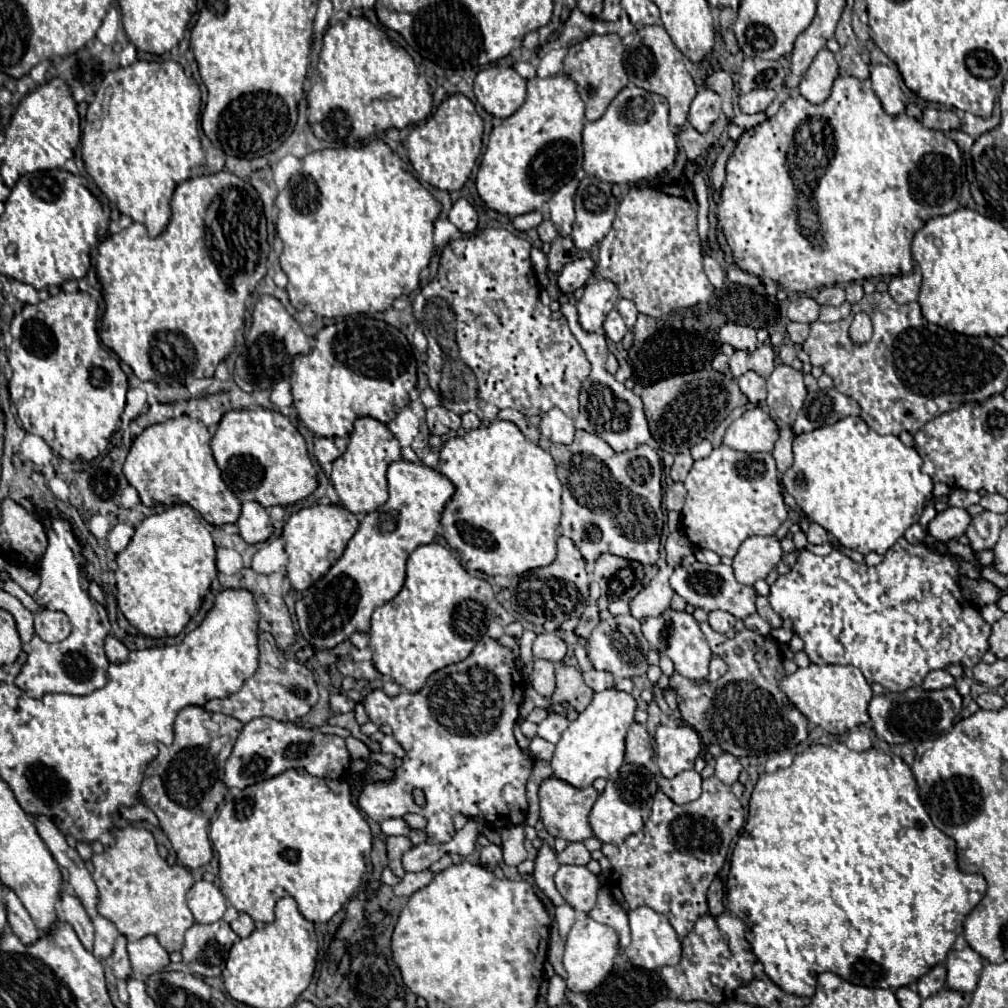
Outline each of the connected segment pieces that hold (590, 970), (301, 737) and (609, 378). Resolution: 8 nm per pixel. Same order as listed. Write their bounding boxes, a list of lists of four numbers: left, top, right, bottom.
[[563,915,619,993],[225,717,349,789],[561,303,651,451]]

